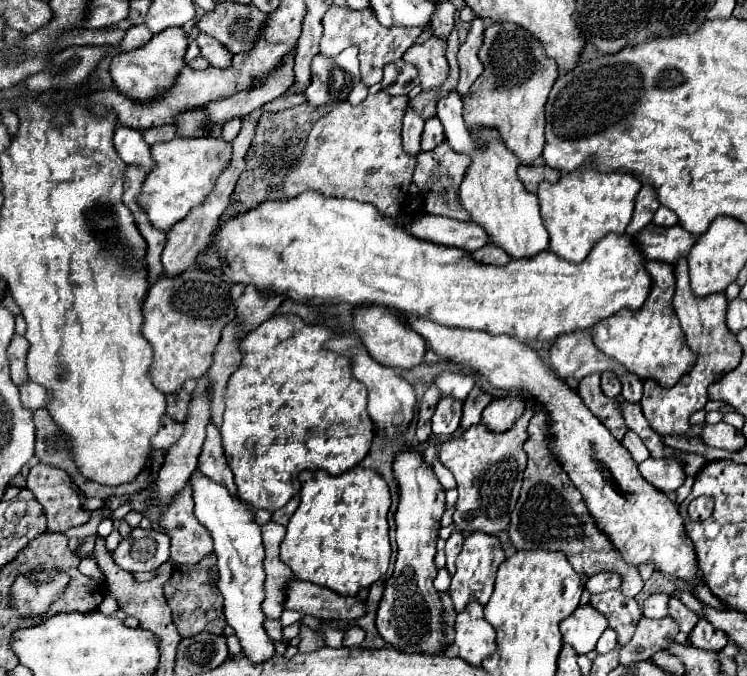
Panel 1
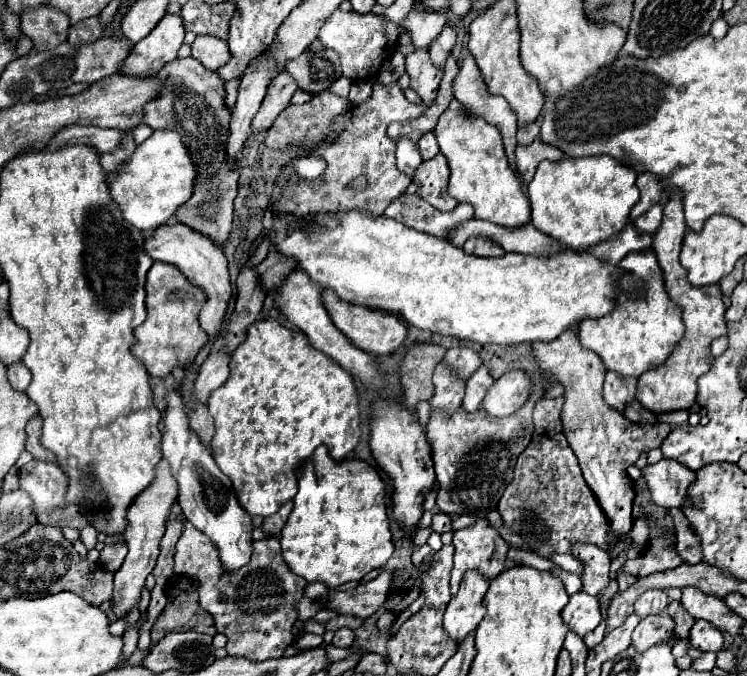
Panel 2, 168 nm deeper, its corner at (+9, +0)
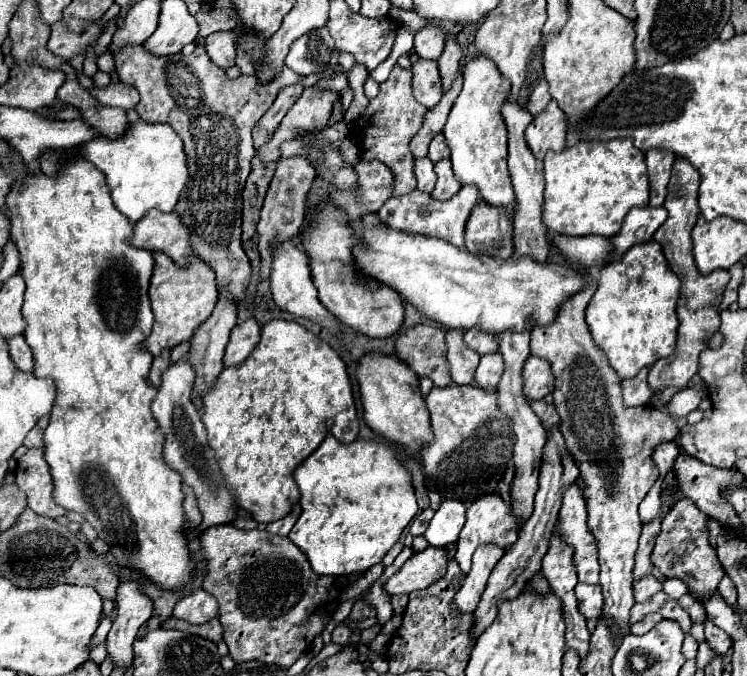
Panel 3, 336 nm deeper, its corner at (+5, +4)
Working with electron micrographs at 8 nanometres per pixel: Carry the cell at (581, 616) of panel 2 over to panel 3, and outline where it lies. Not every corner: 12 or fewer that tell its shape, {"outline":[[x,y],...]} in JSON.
{"outline":[[577,583],[575,595],[581,613],[601,617],[601,585]]}

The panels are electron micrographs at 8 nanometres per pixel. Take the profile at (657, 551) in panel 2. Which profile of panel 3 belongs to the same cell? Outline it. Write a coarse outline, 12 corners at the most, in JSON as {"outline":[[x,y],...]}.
{"outline":[[683,497],[663,519],[653,565],[701,601],[723,567],[707,515]]}

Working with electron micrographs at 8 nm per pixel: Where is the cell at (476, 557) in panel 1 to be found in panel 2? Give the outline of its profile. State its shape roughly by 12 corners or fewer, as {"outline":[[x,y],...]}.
{"outline":[[485,519],[455,531],[451,595],[467,569],[493,579],[507,543]]}

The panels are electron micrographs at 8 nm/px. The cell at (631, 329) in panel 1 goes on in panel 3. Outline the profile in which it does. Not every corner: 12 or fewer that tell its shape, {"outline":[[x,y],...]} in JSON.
{"outline":[[657,241],[601,269],[587,325],[619,377],[675,351]]}

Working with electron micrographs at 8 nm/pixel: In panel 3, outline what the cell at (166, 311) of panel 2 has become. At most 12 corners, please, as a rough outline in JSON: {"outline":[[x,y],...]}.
{"outline":[[153,253],[149,299],[155,325],[145,341],[159,355],[209,319],[215,273]]}

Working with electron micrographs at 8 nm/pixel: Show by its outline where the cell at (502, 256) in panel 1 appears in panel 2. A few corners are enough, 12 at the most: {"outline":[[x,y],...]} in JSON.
{"outline":[[483,237],[463,245],[469,255],[501,257],[499,245]]}

